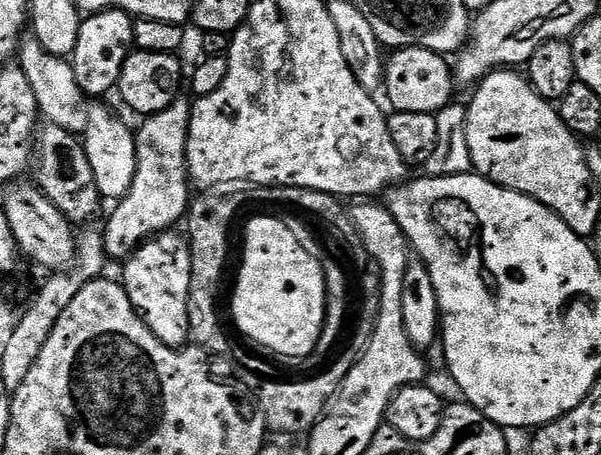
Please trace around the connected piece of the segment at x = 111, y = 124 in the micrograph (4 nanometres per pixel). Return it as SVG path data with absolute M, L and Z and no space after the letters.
M33 39L23 40L20 45L20 53L22 49L22 69L21 76L25 77L28 86L28 92L35 96L38 104L37 112L47 117L51 126L67 129L69 133L73 133L81 138L82 150L86 153L86 158L90 164L90 169L94 173L94 184L98 186L99 194L103 198L114 197L113 199L123 198L130 193L132 184L136 179L136 160L135 145L132 129L125 125L118 117L113 117L104 106L101 100L91 99L86 95L84 90L77 85L73 79L73 71L70 67L69 60L61 57L54 57L44 48L41 43Z

